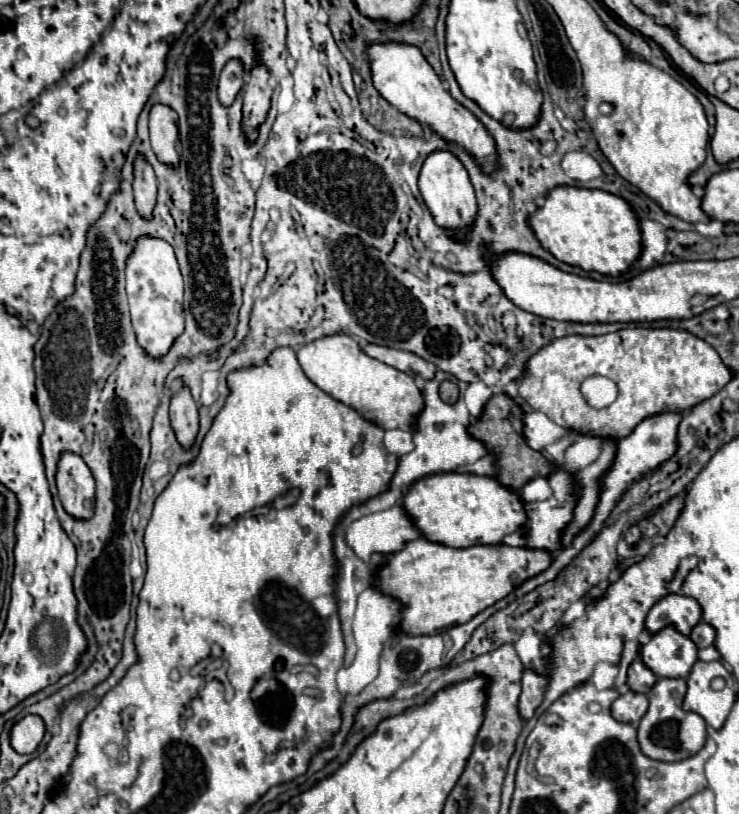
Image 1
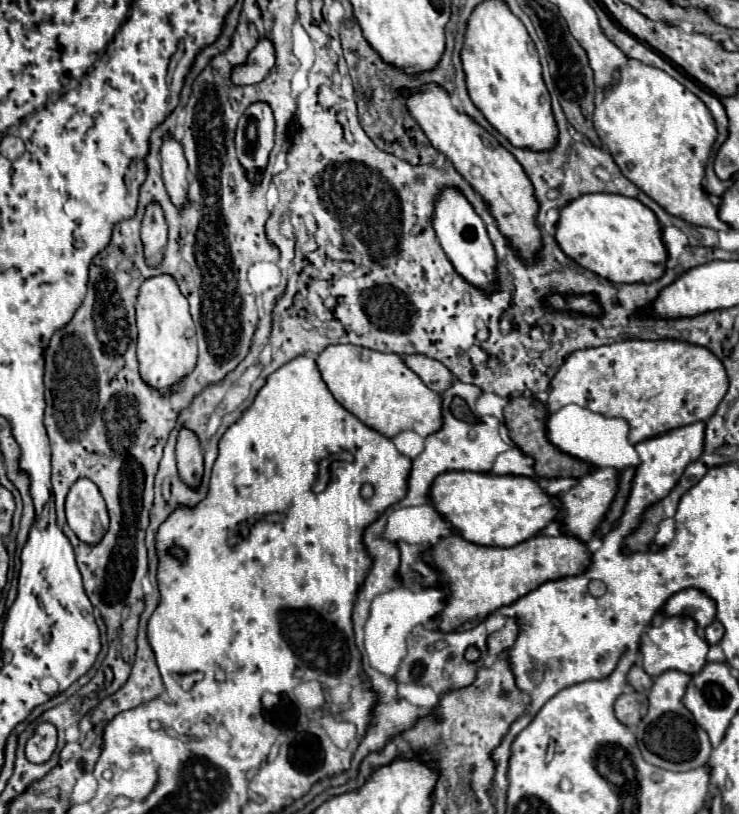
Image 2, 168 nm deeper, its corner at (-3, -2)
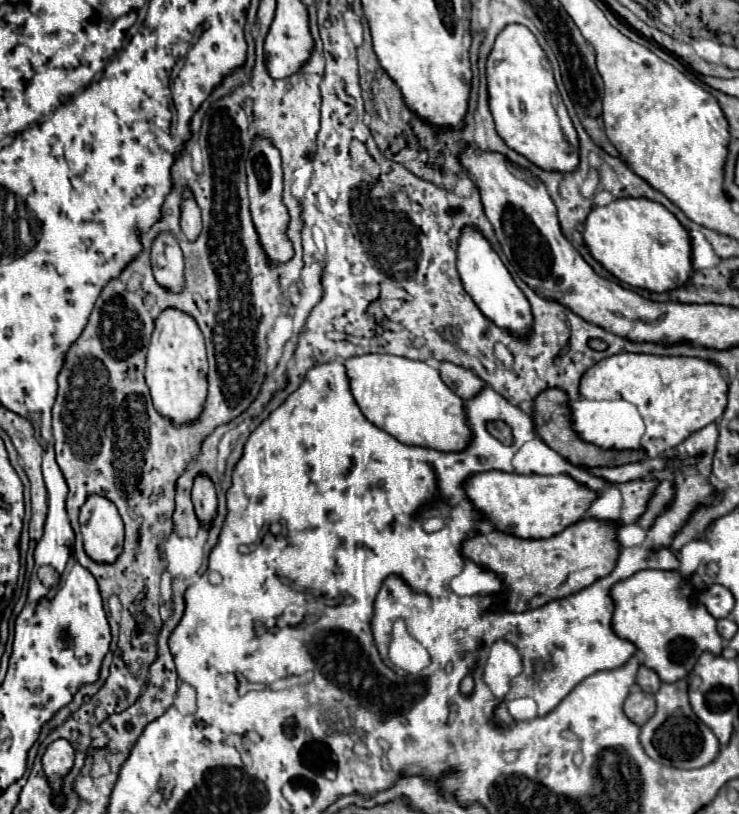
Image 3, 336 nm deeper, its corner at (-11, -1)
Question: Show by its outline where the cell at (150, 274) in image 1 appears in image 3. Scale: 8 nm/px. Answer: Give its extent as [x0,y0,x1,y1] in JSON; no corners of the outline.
[145,308,207,426]

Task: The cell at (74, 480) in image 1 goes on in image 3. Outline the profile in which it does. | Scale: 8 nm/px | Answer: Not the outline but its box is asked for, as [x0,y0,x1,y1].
[79,496,123,564]

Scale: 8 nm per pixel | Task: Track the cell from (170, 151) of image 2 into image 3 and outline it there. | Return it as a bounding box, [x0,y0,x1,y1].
[181,190,201,242]

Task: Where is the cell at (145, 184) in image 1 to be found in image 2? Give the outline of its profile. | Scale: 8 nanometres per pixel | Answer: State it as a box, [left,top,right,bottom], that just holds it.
[141,201,167,267]

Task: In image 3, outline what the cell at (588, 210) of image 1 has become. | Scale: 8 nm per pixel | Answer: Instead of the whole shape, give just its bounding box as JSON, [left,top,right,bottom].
[583,198,691,292]

